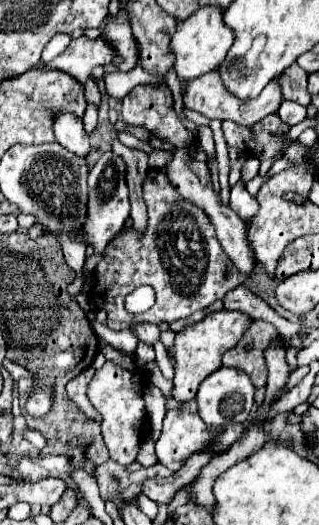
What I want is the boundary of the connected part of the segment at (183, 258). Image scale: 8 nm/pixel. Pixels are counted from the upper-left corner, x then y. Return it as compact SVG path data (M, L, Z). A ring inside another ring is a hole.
M149 169L143 183L143 197L149 211L147 233L143 237L137 235L135 229L121 233L107 245L103 253L105 259L93 273L95 283L91 301L97 309L107 311L107 327L113 331L139 323L159 325L189 317L193 311L209 307L229 289L245 281L245 275L223 253L207 213L179 199L161 169ZM141 285L151 285L155 289L155 305L141 315L129 315L123 307L125 297Z

